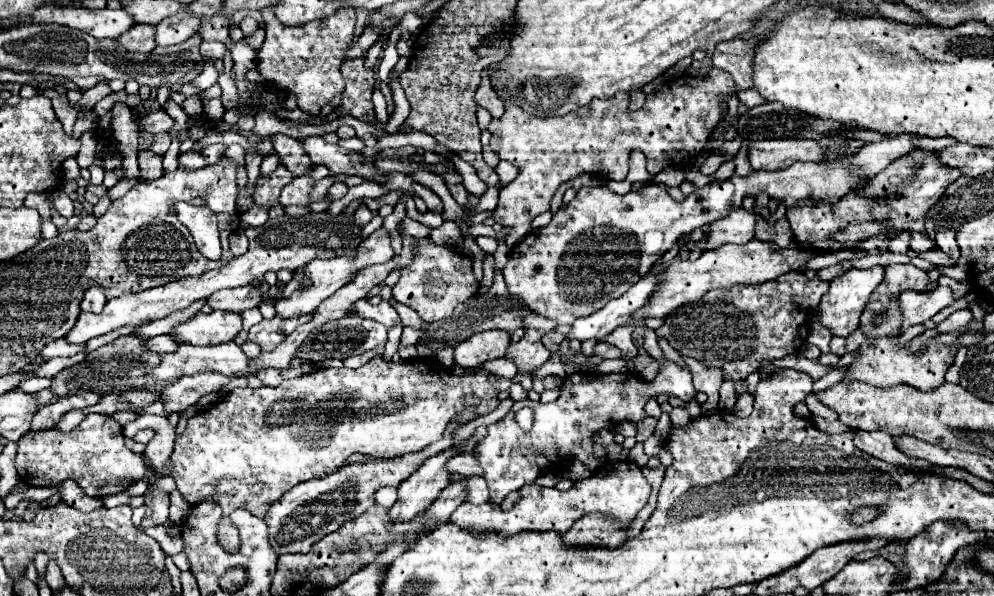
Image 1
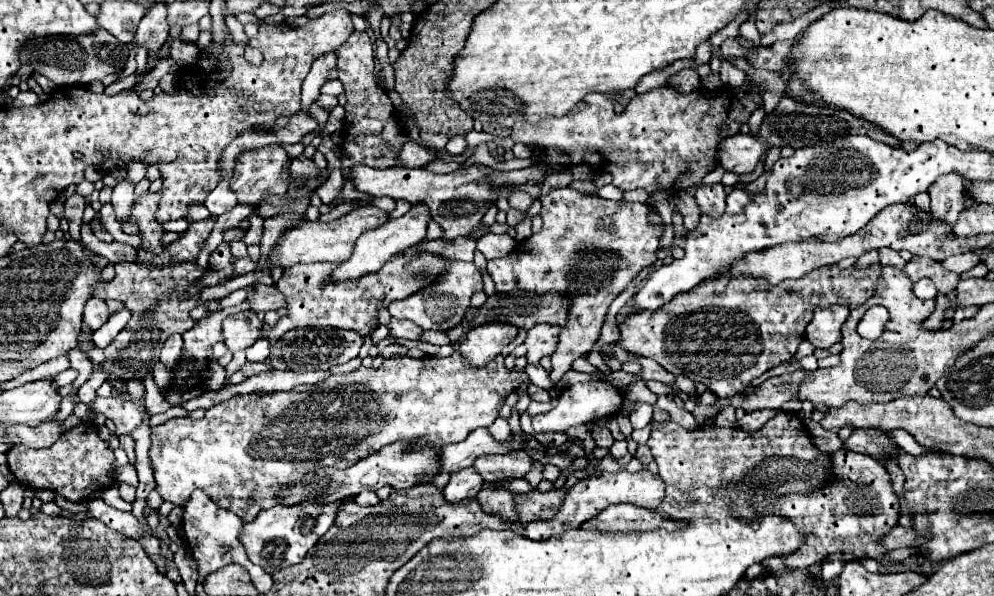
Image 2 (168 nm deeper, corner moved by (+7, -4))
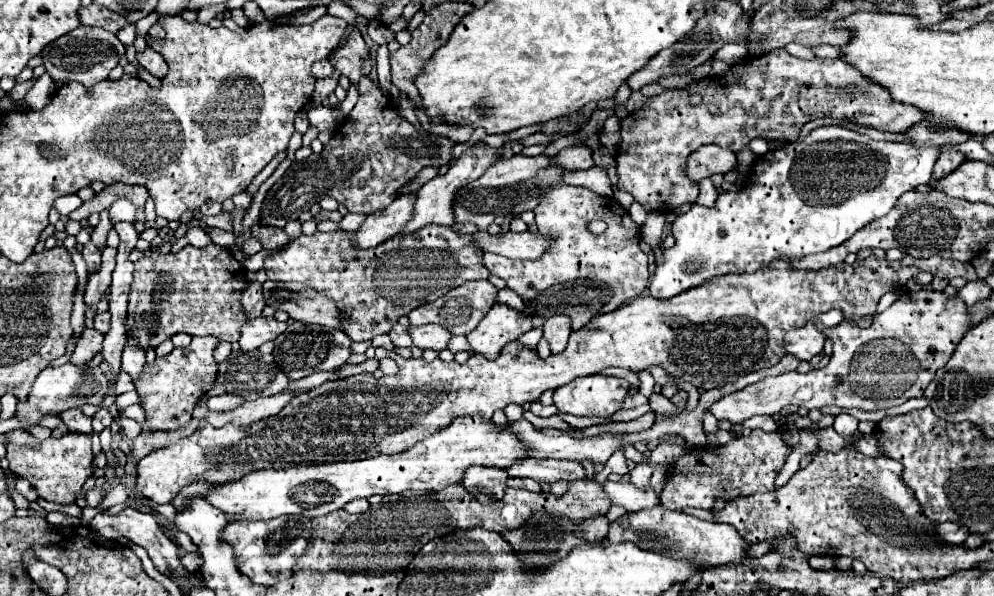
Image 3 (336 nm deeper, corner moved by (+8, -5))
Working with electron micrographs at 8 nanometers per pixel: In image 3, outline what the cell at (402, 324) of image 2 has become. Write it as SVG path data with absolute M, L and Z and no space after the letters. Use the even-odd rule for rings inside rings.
M420 325L420 327L408 327L408 333L414 341L416 347L420 349L434 349L434 351L442 351L446 349L448 341L450 341L450 333L440 327L440 325Z

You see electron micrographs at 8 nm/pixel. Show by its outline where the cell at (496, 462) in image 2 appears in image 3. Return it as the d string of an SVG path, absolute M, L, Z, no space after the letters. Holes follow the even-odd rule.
M522 459L504 469L508 477L530 477L538 483L554 483L558 479L574 481L584 479L584 467L578 461L556 461L556 459Z

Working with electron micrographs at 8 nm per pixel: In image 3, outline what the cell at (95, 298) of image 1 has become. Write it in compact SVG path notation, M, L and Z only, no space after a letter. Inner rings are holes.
M96 311L94 327L96 327L100 333L108 333L108 329L110 329L110 313L108 313L108 311Z

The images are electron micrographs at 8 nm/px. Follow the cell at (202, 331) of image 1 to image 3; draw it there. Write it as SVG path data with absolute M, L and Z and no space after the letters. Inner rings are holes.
M256 317L256 319L248 319L244 321L242 329L240 329L240 349L246 351L254 351L258 349L262 343L266 341L274 341L280 333L284 333L286 323L278 323L274 317Z

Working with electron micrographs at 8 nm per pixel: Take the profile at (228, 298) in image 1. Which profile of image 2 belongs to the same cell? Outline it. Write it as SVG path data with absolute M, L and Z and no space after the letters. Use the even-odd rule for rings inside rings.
M257 284L255 290L247 292L247 302L253 312L267 312L267 310L281 310L287 308L285 296L275 286Z

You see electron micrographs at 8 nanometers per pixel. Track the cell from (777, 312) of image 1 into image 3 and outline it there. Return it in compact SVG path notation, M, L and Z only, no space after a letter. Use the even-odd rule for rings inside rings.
M870 255L868 259L856 259L854 265L840 263L824 267L820 271L796 271L790 269L790 259L778 259L772 261L768 267L758 269L756 273L714 277L712 281L706 281L696 289L688 289L688 293L680 293L672 299L636 297L634 301L618 307L616 311L592 319L592 323L588 323L578 333L572 333L566 349L562 353L550 355L548 359L540 359L536 351L524 347L520 341L508 343L500 351L496 361L488 361L482 355L472 355L464 365L456 361L444 363L440 359L426 363L424 359L404 359L402 355L394 353L394 361L398 363L396 375L382 375L380 379L376 379L372 373L362 373L348 379L326 381L316 389L292 397L292 401L280 411L280 415L266 417L264 421L256 421L248 427L228 423L216 429L208 421L200 421L200 429L196 429L192 435L186 435L168 447L154 449L140 459L138 489L154 503L170 503L176 493L190 483L206 481L212 487L218 487L222 483L238 481L240 477L248 475L248 465L252 465L254 469L282 469L284 465L318 465L332 461L368 459L384 453L400 453L412 447L416 441L426 439L428 435L450 425L456 417L482 415L484 419L492 419L494 411L504 409L510 403L524 405L538 401L538 397L546 389L558 389L576 377L596 375L606 367L622 367L636 373L648 369L650 365L658 365L666 373L680 377L702 391L724 387L726 383L738 381L746 373L776 365L786 355L784 335L788 331L804 327L806 321L816 319L820 313L826 313L830 309L844 311L844 317L872 315L876 313L878 301L884 293L904 287L912 277L922 271L932 273L940 279L978 279L972 263L946 261L942 257L914 259L910 255L904 255L900 261L880 261Z

